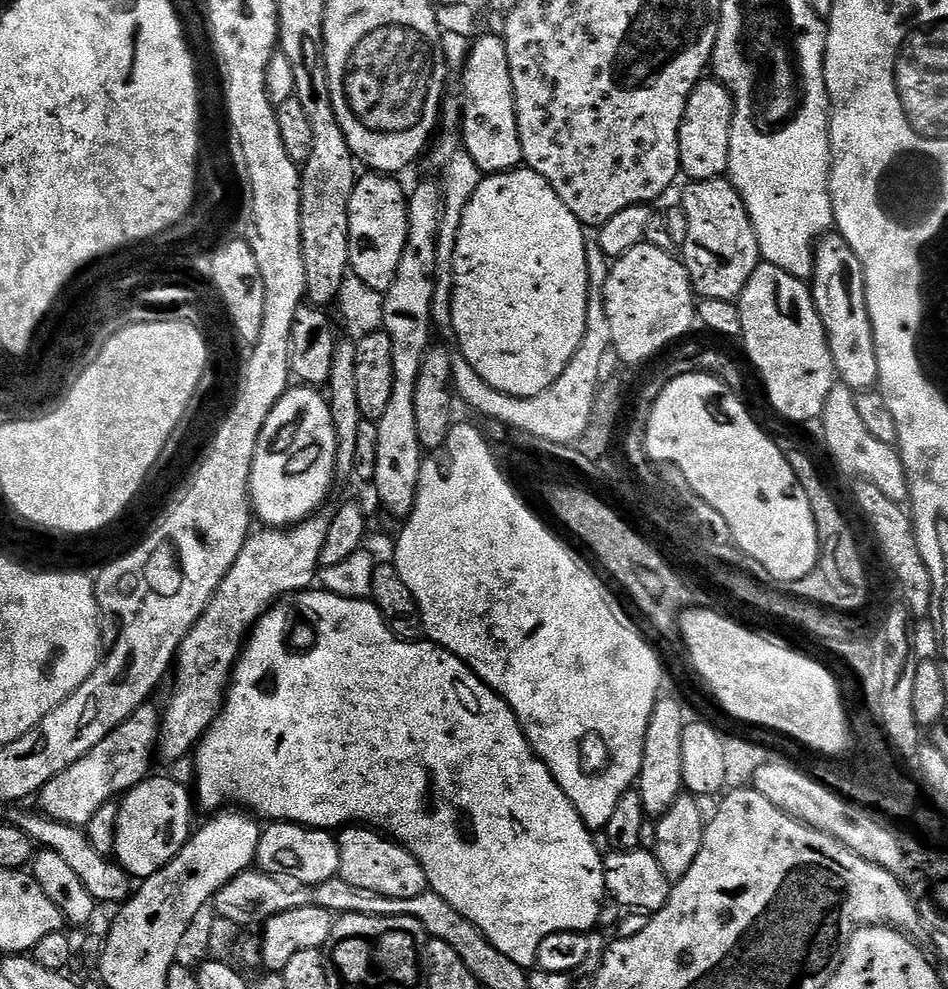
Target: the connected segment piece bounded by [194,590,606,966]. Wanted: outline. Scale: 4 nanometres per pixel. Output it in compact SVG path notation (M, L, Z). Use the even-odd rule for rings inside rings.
M305 590L273 604L252 629L232 672L224 709L208 727L208 733L195 749L195 756L194 796L199 807L201 804L204 808L220 810L225 806L239 806L268 822L303 824L305 828L321 830L340 830L357 822L375 826L414 854L426 874L430 891L438 894L438 898L446 898L446 902L450 902L450 906L454 906L454 910L458 910L458 914L473 924L493 946L502 950L510 962L535 965L544 938L560 931L587 933L600 920L600 907L604 900L606 904L604 856L596 849L593 833L582 822L578 810L574 810L570 798L566 798L562 786L558 786L550 770L532 751L508 703L497 692L491 692L445 648L431 642L399 640L371 599L355 600L323 590Z

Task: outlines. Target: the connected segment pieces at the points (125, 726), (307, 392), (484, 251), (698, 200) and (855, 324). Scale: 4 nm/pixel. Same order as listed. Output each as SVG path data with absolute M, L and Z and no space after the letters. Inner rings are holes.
M149 702L134 710L134 714L130 714L130 718L122 722L122 726L106 734L106 738L102 738L102 742L94 746L94 750L78 758L78 762L62 770L62 774L50 778L50 782L46 782L46 786L39 790L39 811L59 823L83 829L90 818L98 814L98 806L113 803L121 794L149 779L153 771L152 756L154 760L160 739L162 715L161 709L154 705L155 703Z
M312 386L289 387L274 410L270 410L270 418L266 418L266 426L262 426L262 434L254 450L250 494L255 519L264 526L286 528L289 524L302 522L313 512L321 511L325 507L324 499L336 480L335 453L334 418L330 418L330 406L325 393Z
M527 166L513 168L510 172L493 172L485 175L480 181L478 190L470 198L466 210L462 214L462 222L458 226L458 238L454 250L454 262L452 263L452 336L457 340L458 351L474 366L474 370L494 390L503 392L505 396L537 396L542 394L566 370L570 358L578 350L582 338L586 334L586 306L590 299L588 286L588 263L586 262L585 225L581 224L558 194L542 178Z
M728 178L698 180L687 186L682 207L689 230L682 247L682 259L692 290L700 300L739 301L746 282L750 282L750 274L754 274L762 262L758 238L740 192Z
M835 230L821 236L816 242L810 287L818 318L822 318L822 326L826 330L830 358L834 362L839 383L850 386L856 392L875 389L879 385L880 375L872 321L868 319L864 271L858 262L858 254L850 250L844 237Z

